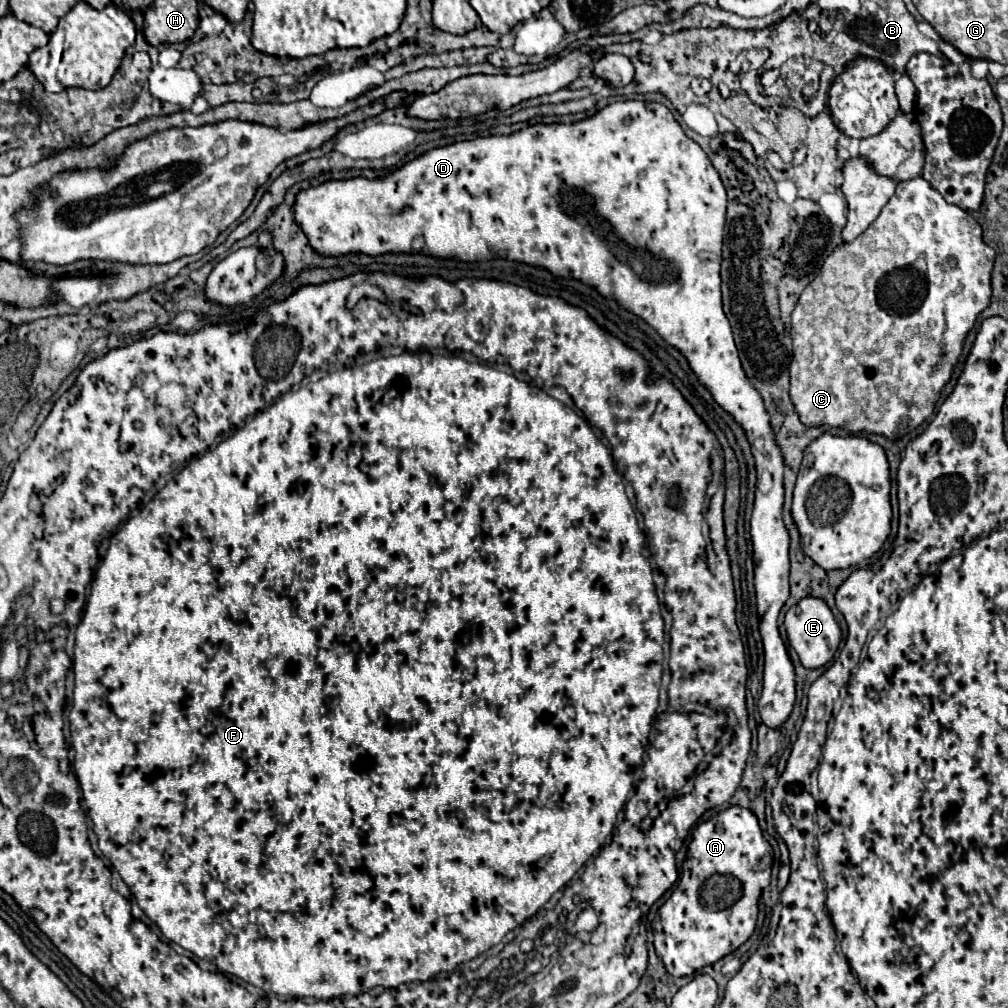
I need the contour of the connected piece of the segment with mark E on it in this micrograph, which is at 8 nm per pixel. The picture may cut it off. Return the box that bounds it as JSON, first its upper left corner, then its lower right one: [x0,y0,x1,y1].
[784,596,842,668]

